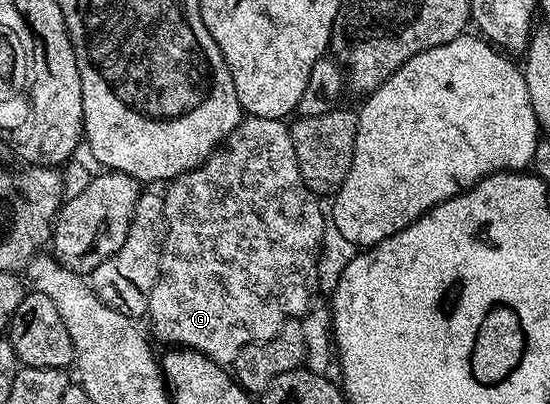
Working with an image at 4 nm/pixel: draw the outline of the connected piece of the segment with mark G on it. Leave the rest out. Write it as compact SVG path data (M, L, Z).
M246 116L241 120L235 128L226 135L225 140L206 157L202 163L198 164L188 172L182 172L178 176L175 176L173 180L169 181L165 185L164 195L162 197L164 202L164 214L168 218L166 221L166 241L162 247L162 261L160 262L160 274L158 275L158 281L156 286L152 286L152 294L150 295L150 310L148 313L148 321L154 327L154 332L163 340L164 343L170 344L166 346L181 346L183 349L191 352L199 352L200 354L207 356L209 360L214 360L218 364L223 366L233 365L236 354L240 354L240 350L244 350L244 346L249 344L260 344L263 340L271 340L272 337L278 335L282 331L282 327L285 326L288 320L295 318L302 318L302 315L306 312L306 307L310 304L310 284L312 288L312 277L316 272L316 253L320 248L320 241L324 232L324 226L328 222L327 217L322 217L322 208L320 205L319 197L315 196L312 190L308 190L308 186L304 186L304 178L300 174L298 169L298 163L296 162L296 150L292 146L292 134L290 133L290 124L286 120L273 120L272 118L260 118L259 116Z

